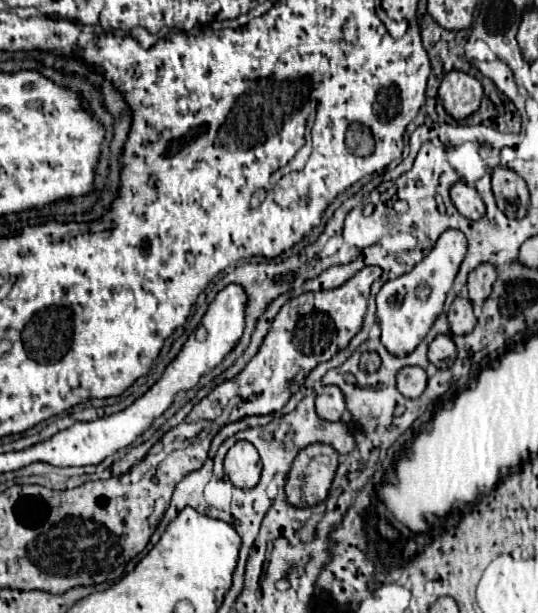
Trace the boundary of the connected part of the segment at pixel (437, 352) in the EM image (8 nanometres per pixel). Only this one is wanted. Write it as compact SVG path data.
M439 334L431 344L429 344L429 360L437 368L449 368L457 358L457 348L455 342L447 334Z

